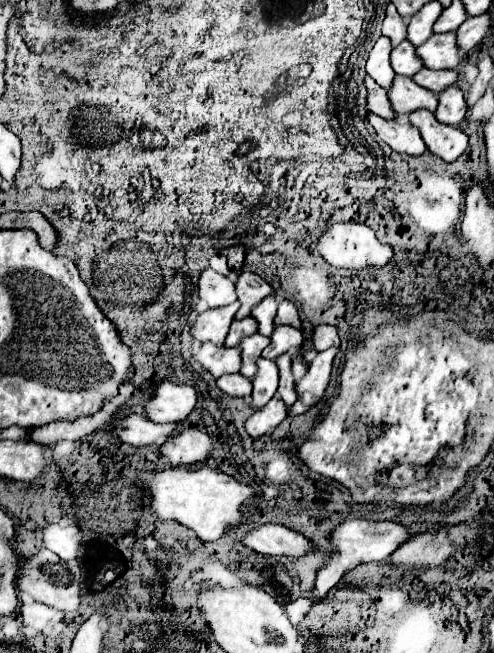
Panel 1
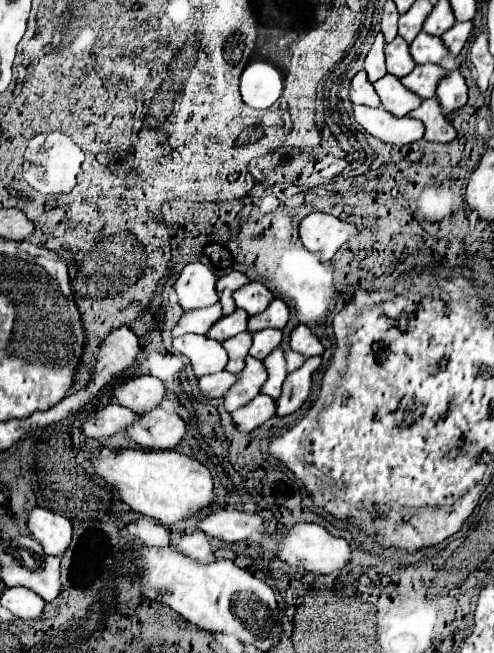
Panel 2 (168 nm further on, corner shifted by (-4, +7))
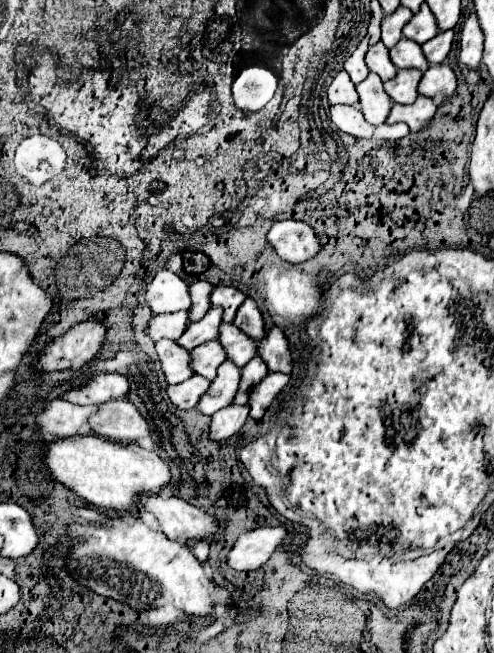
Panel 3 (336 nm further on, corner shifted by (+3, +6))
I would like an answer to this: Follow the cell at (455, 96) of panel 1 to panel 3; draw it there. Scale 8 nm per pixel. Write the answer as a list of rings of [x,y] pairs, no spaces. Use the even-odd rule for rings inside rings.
[[[446,62],[430,66],[418,84],[418,94],[428,98],[436,94],[444,94],[448,98],[454,94],[454,90],[456,90],[456,74]]]

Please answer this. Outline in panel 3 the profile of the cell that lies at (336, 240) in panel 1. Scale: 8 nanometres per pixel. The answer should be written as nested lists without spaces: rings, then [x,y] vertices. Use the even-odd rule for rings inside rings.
[[[278,220],[266,234],[266,242],[274,252],[290,264],[300,264],[320,250],[320,240],[306,222]]]

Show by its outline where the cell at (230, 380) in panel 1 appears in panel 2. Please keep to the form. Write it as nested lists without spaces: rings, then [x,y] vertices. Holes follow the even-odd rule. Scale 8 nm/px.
[[[219,371],[213,375],[201,377],[199,387],[205,397],[215,399],[215,397],[223,397],[223,393],[227,393],[227,389],[231,389],[231,385],[235,385],[235,381],[237,381],[237,375],[227,373],[227,371]]]

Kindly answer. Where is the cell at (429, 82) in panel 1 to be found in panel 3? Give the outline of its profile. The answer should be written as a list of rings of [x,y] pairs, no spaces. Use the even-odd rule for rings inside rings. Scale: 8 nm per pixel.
[[[398,70],[396,78],[384,82],[386,94],[398,104],[412,104],[418,98],[418,82],[422,78],[420,70]]]

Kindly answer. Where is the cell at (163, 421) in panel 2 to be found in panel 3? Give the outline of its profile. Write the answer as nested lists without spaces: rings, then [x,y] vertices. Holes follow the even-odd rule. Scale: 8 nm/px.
[[[124,398],[104,402],[96,414],[88,418],[92,432],[116,442],[134,442],[150,434],[148,422],[138,414],[136,406]]]

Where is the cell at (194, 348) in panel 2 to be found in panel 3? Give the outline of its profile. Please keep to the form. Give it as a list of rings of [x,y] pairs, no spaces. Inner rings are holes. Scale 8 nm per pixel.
[[[158,340],[156,342],[156,354],[158,354],[160,366],[162,366],[166,384],[180,384],[192,376],[192,370],[188,366],[190,354],[188,354],[188,350],[180,348],[176,342]]]

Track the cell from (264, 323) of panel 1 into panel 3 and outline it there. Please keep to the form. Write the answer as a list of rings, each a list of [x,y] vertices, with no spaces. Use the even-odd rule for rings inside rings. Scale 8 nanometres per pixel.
[[[216,286],[212,290],[212,298],[210,298],[212,306],[220,306],[224,310],[222,322],[234,322],[234,314],[244,300],[246,300],[246,294],[242,294],[234,286]]]

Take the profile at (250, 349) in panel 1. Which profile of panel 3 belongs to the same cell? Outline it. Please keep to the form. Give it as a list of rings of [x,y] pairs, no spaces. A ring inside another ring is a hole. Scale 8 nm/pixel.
[[[216,340],[196,346],[190,354],[192,354],[192,372],[208,380],[216,378],[216,368],[226,360],[224,348]]]

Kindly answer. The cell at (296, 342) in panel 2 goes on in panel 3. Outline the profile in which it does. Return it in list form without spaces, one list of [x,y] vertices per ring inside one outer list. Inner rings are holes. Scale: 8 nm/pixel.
[[[270,328],[264,332],[264,340],[258,342],[258,356],[264,360],[270,372],[284,372],[290,374],[292,370],[292,356],[288,348],[288,340],[282,330]]]

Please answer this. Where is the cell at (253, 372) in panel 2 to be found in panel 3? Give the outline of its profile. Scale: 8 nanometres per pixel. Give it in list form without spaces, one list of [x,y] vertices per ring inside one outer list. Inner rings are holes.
[[[228,360],[222,362],[218,366],[218,374],[210,382],[210,388],[206,390],[204,398],[200,398],[200,402],[196,404],[196,410],[206,416],[212,416],[220,408],[230,406],[232,398],[238,390],[238,384],[240,384],[240,368],[236,368]]]

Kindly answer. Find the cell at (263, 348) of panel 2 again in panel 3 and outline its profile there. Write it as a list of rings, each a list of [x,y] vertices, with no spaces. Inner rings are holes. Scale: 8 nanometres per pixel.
[[[220,324],[220,338],[224,346],[224,352],[228,354],[228,360],[234,362],[238,368],[248,364],[256,356],[256,340],[248,338],[242,330],[238,330],[234,324]]]

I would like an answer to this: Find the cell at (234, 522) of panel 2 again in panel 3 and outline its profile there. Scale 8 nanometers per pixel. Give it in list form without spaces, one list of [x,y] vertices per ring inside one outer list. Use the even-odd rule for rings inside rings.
[[[142,494],[140,504],[154,514],[162,532],[172,540],[198,540],[208,538],[220,530],[214,516],[202,512],[202,508],[184,502],[182,498],[162,498],[158,494]]]

